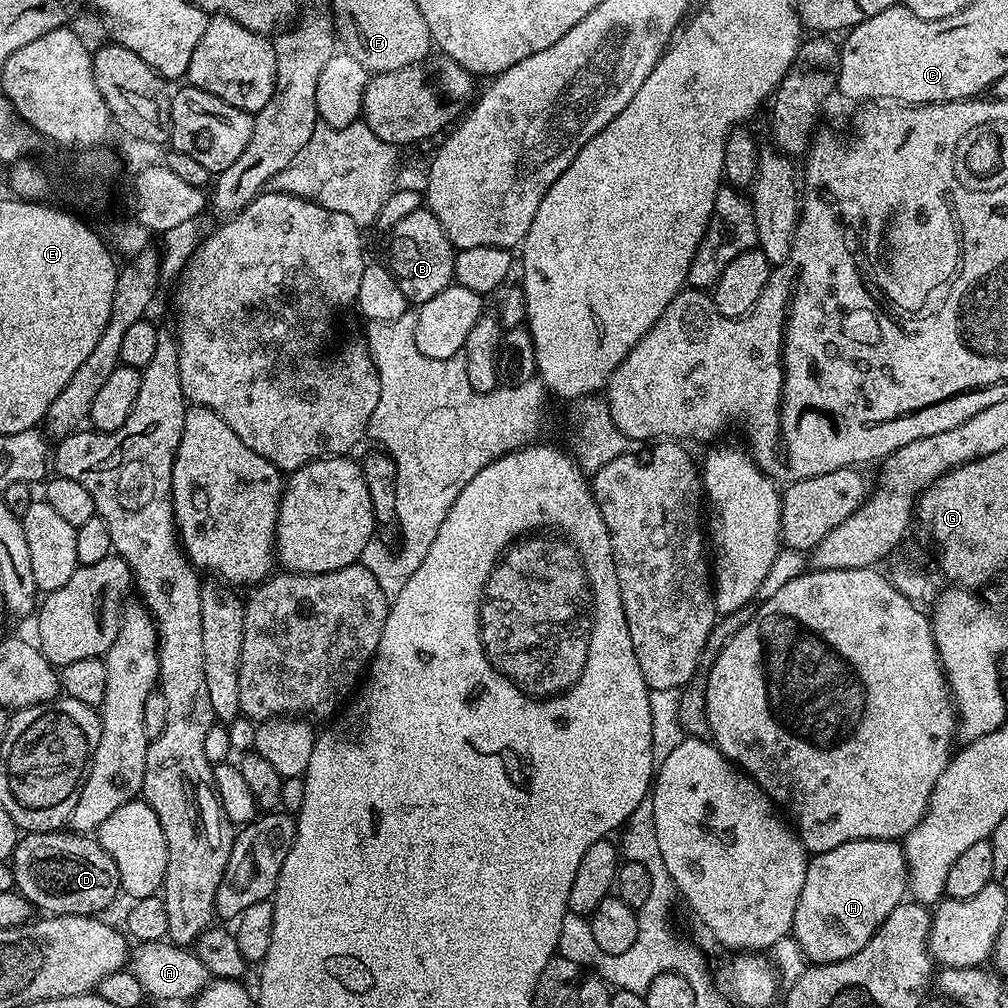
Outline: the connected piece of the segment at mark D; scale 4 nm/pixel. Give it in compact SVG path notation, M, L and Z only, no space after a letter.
M30 832L16 843L10 865L15 891L28 899L33 909L58 916L96 916L121 895L118 866L102 850L99 839L88 834Z

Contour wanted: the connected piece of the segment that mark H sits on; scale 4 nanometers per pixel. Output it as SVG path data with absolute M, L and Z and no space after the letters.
M897 841L842 842L842 846L815 853L809 859L790 935L812 964L850 958L870 942L894 906L905 903L907 892L908 863Z

